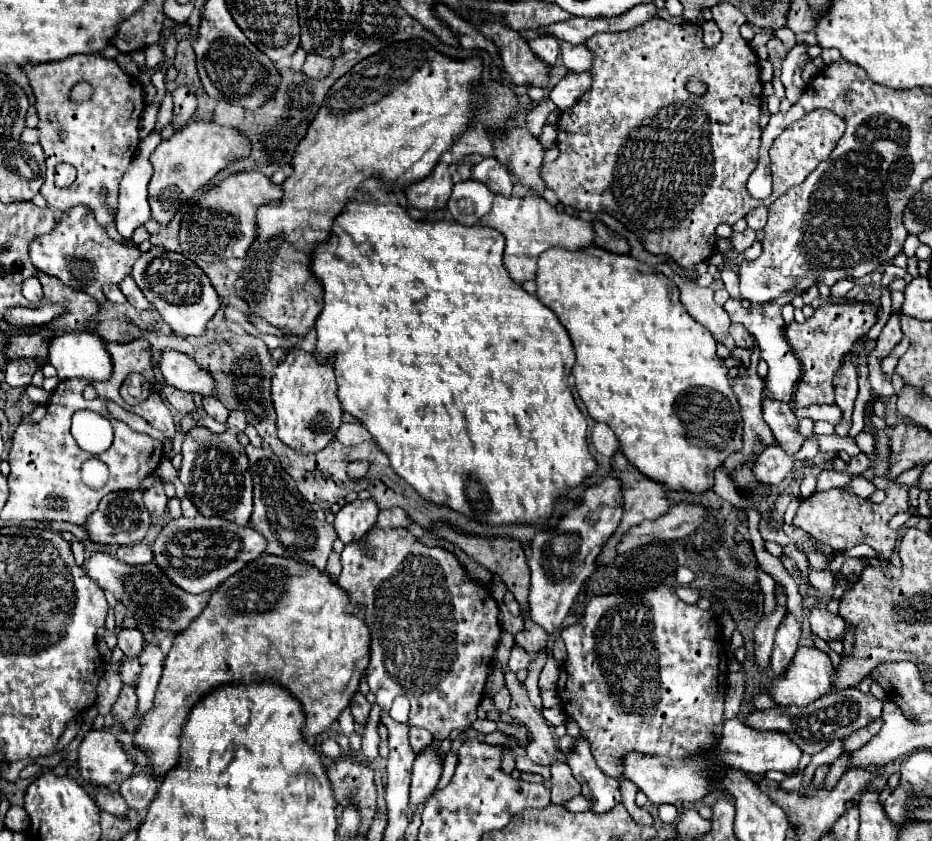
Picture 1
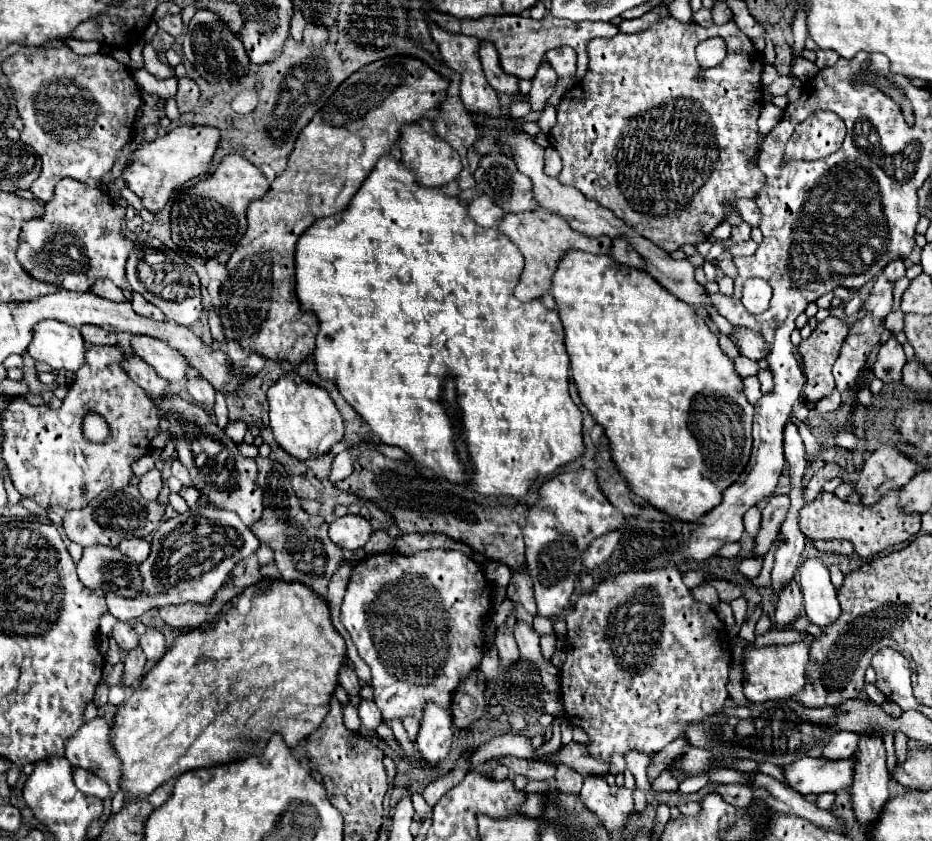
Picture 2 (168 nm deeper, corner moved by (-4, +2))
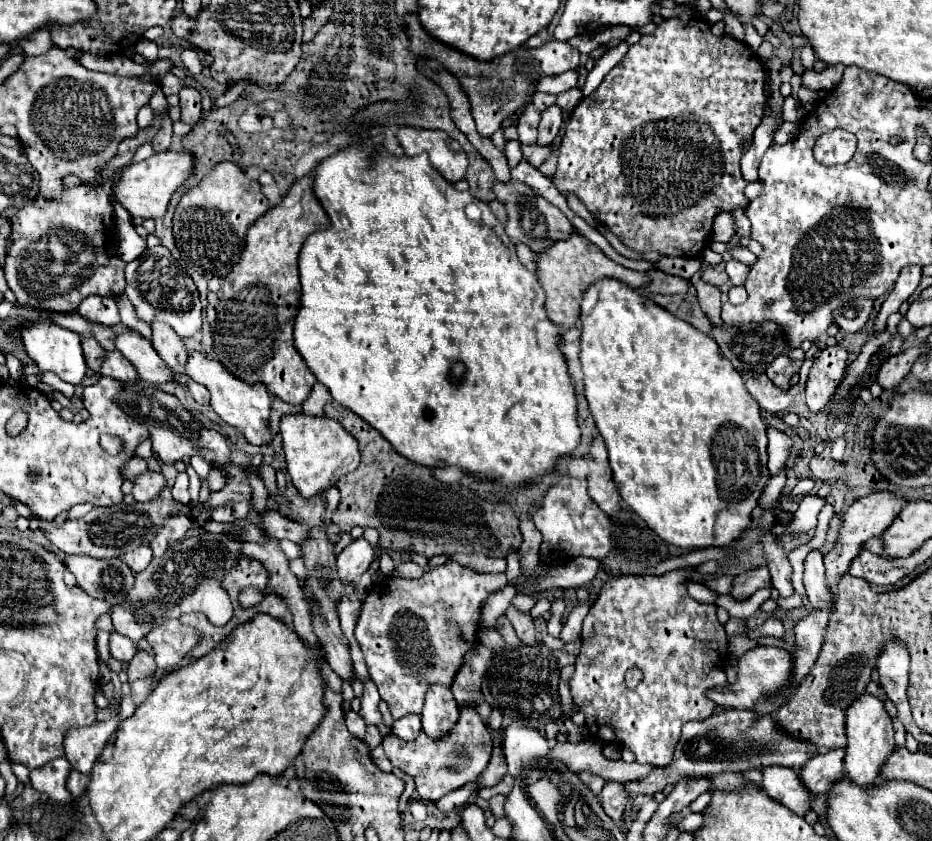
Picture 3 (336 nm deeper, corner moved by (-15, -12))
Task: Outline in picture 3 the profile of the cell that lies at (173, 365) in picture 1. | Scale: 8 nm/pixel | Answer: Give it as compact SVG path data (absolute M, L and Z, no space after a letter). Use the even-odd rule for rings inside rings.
M122 331L114 337L114 345L132 363L132 367L136 369L138 377L144 383L152 387L154 385L160 387L172 381L172 373L168 371L168 367L164 367L164 361L160 359L160 355L156 355L156 349L152 347L152 343L144 339L140 333Z

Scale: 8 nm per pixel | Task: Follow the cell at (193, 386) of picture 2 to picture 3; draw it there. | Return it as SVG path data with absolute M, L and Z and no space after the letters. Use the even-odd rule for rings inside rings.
M188 379L188 391L192 393L192 397L194 397L194 401L198 403L198 405L208 405L208 389L206 387L202 387L200 383L196 383L194 379Z

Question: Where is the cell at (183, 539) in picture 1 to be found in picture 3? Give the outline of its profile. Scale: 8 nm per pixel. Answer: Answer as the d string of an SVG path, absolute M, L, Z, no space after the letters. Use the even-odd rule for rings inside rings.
M202 531L198 537L188 537L170 547L162 557L134 575L134 587L128 591L122 605L112 607L114 629L138 643L162 619L176 619L182 613L204 613L212 625L226 625L232 619L232 603L228 593L220 587L224 567L240 559L240 543L230 541L226 535Z

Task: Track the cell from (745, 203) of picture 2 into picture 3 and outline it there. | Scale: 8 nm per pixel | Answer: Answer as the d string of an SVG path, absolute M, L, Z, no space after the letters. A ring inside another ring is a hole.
M724 211L724 213L716 215L716 219L714 219L712 239L714 239L714 241L726 243L726 241L732 239L732 237L734 237L734 223L732 223L732 217Z

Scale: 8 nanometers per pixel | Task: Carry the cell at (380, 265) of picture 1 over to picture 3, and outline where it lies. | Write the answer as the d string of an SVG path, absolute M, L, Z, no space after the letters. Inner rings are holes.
M362 143L348 145L318 161L312 189L330 219L330 227L312 233L300 249L298 269L302 297L298 315L294 319L294 347L314 377L328 387L334 401L370 423L392 443L392 447L396 447L396 451L400 451L400 455L414 463L428 465L432 469L458 465L474 473L478 479L492 477L500 487L518 487L534 477L550 473L556 459L564 453L570 453L580 443L576 397L566 359L556 345L560 329L548 321L544 311L544 291L538 279L534 279L534 273L518 261L514 243L506 235L504 225L496 221L492 227L488 227L470 221L464 215L464 207L474 203L474 197L468 191L456 191L454 185L432 167L428 155L424 153L414 157L396 157L384 147L368 147Z

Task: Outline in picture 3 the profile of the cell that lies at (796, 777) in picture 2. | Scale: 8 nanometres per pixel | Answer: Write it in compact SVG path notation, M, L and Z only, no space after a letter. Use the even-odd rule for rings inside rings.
M766 767L764 779L760 783L760 789L774 799L780 801L784 807L794 811L796 815L804 815L812 803L812 795L804 791L804 785L800 783L798 775L788 767Z

